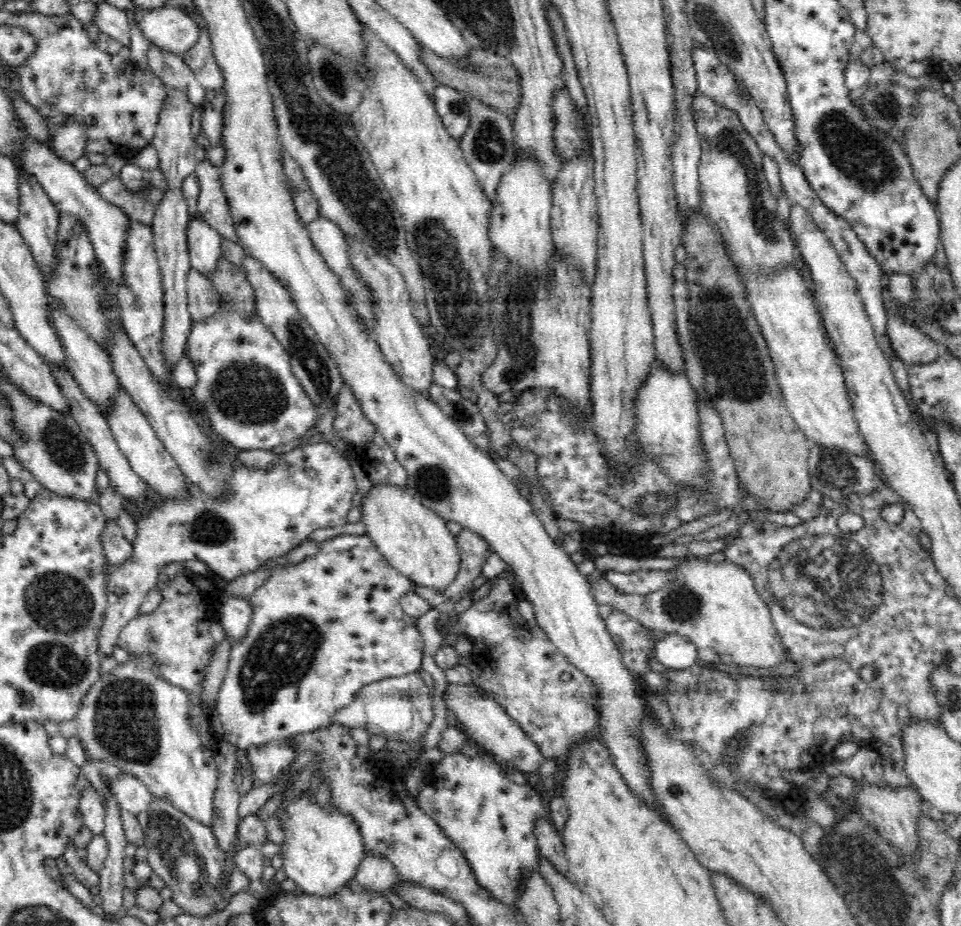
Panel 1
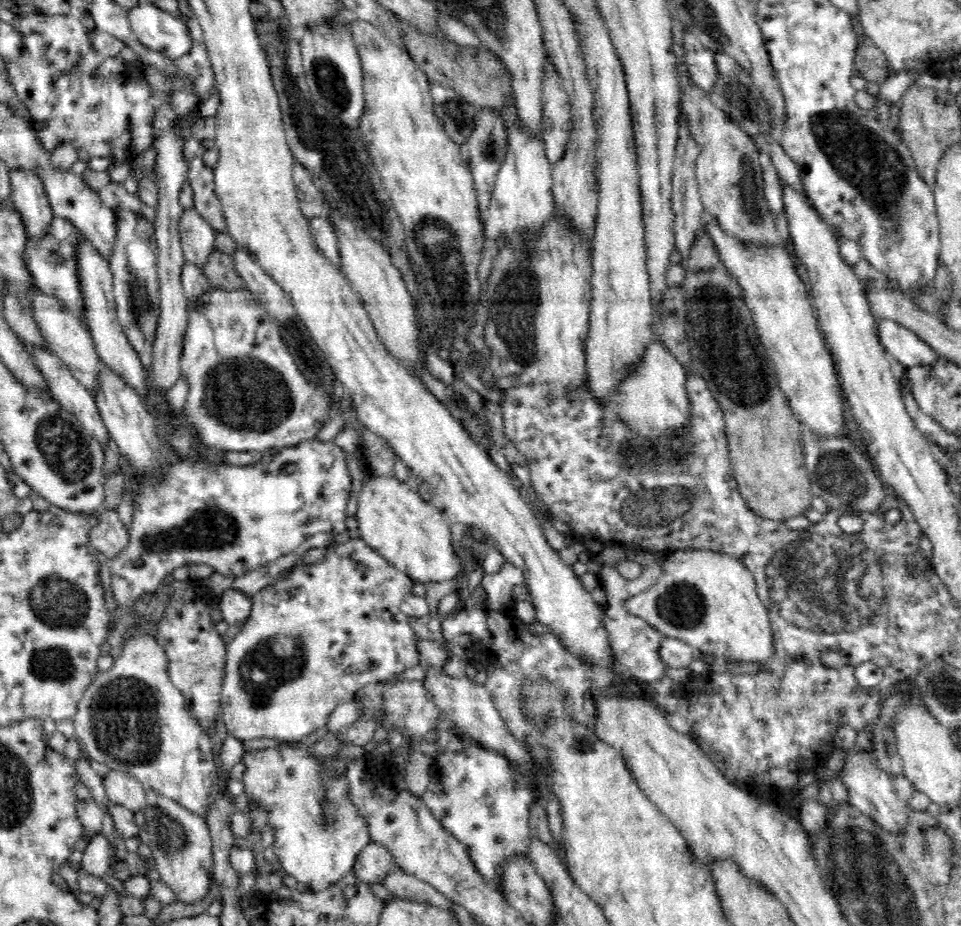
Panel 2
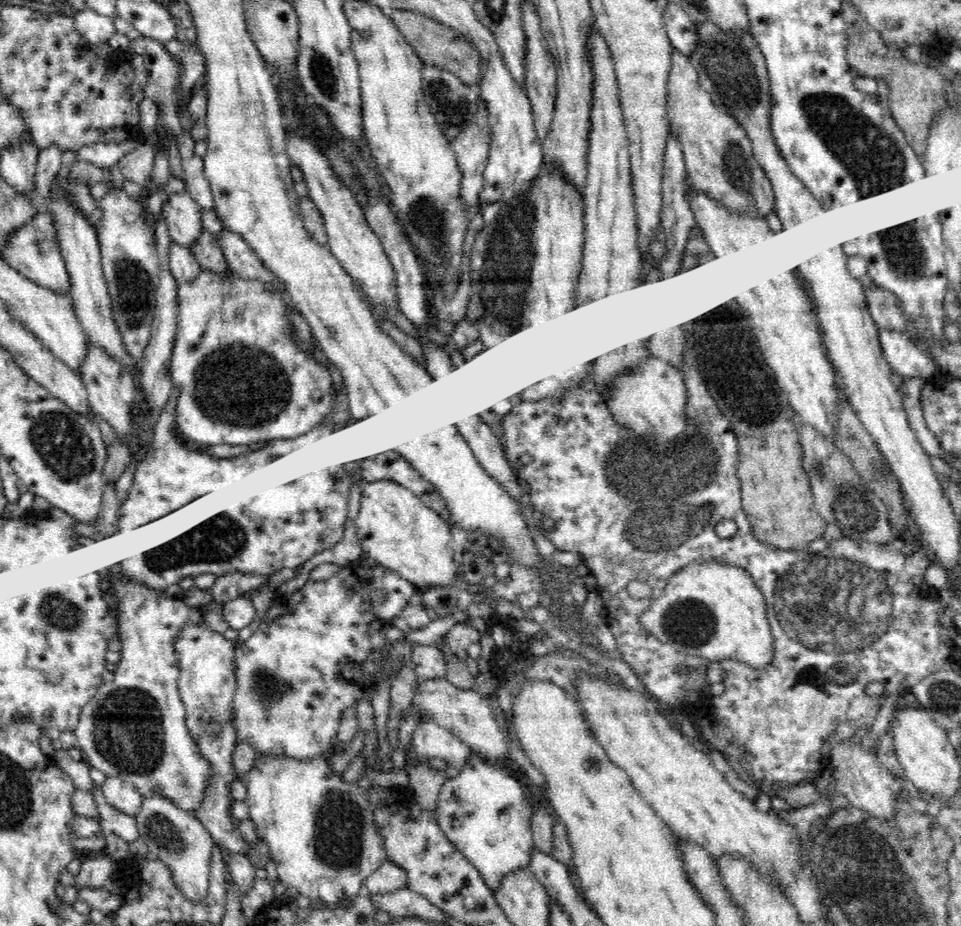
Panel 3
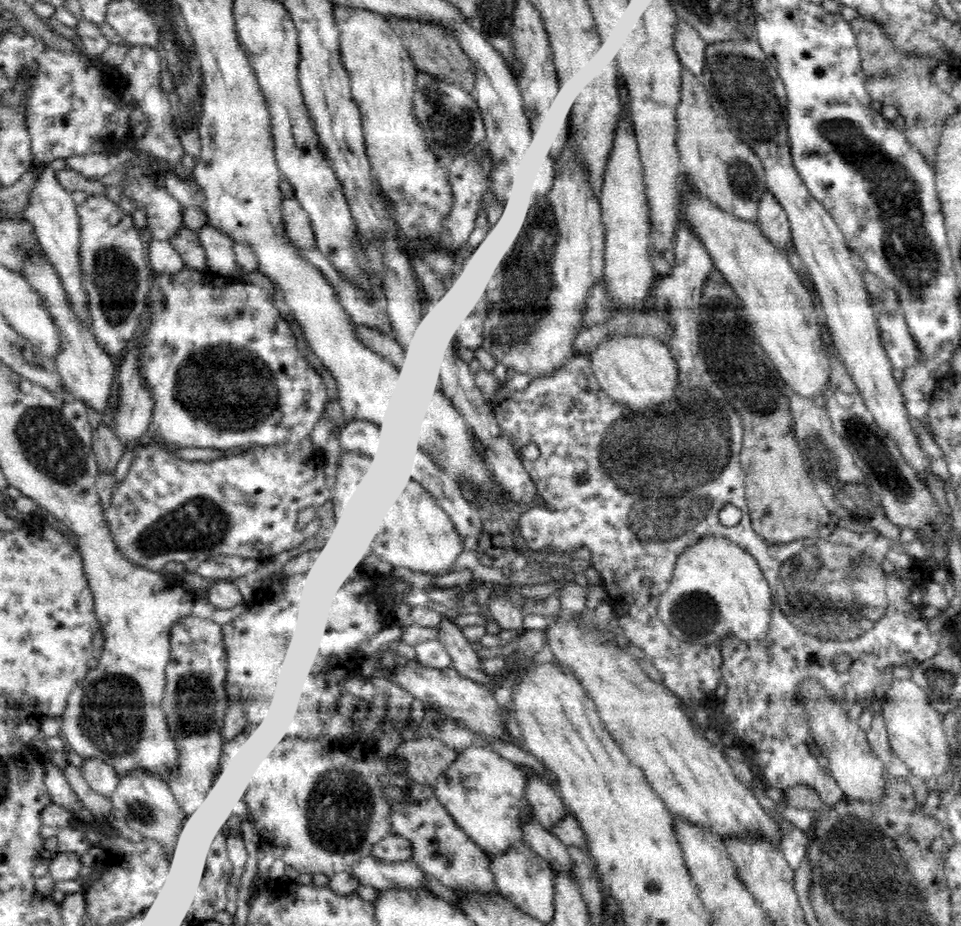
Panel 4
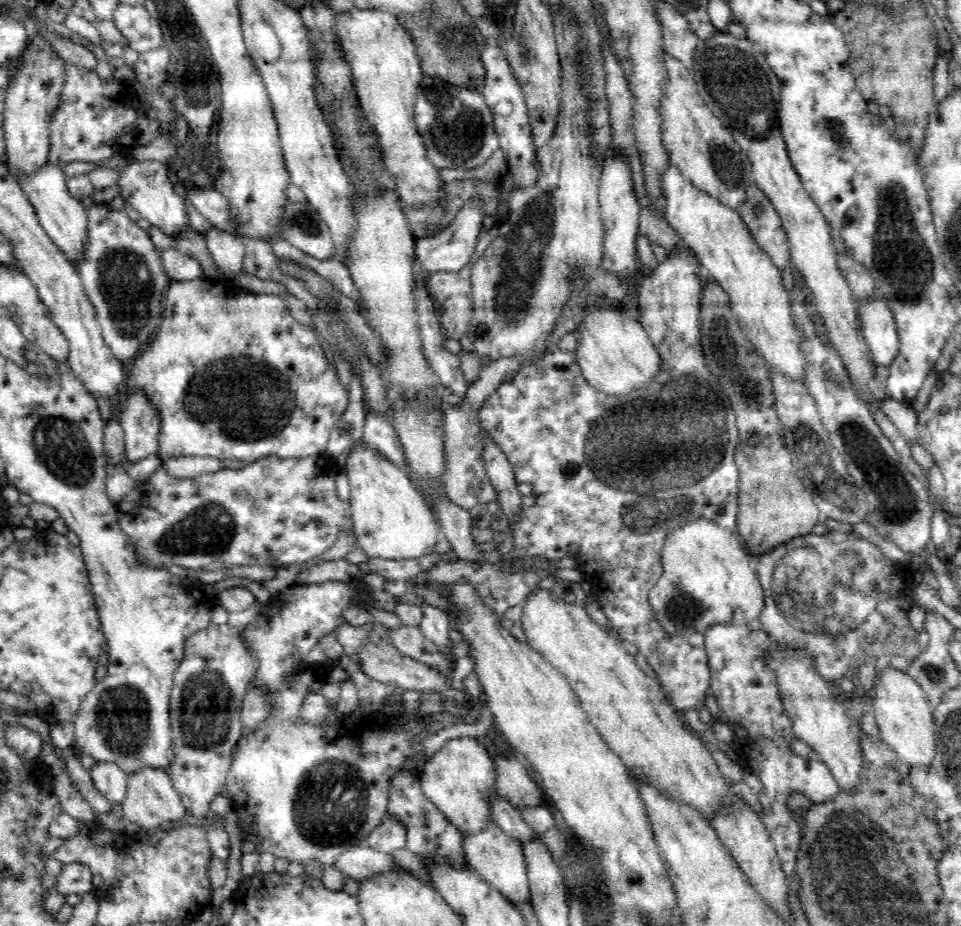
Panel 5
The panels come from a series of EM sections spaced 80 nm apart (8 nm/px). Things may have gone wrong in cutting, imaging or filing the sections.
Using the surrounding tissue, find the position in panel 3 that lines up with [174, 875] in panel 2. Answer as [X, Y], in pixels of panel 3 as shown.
[179, 887]

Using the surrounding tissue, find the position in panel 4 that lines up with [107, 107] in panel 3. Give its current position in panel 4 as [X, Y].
[102, 117]

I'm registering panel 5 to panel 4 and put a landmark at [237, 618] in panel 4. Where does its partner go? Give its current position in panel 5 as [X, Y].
[248, 624]

